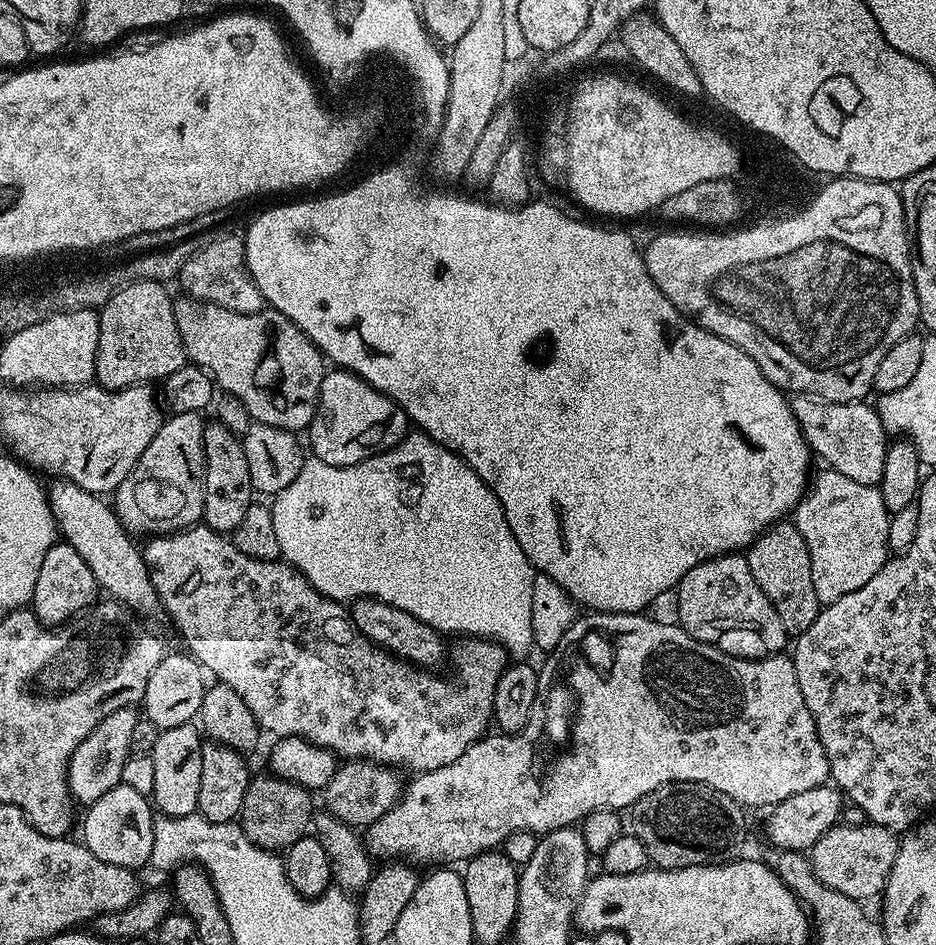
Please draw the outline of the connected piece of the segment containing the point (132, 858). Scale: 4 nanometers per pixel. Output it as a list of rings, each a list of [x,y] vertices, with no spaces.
[[[120,783],[114,790],[109,790],[107,794],[102,794],[102,798],[98,798],[98,802],[87,805],[85,812],[88,813],[85,816],[83,813],[82,816],[82,824],[84,820],[82,843],[97,858],[102,862],[110,862],[114,866],[122,866],[133,870],[140,870],[140,867],[145,867],[148,864],[148,859],[154,846],[154,826],[152,825],[154,808],[149,797],[138,794],[138,790],[130,790],[130,786]]]

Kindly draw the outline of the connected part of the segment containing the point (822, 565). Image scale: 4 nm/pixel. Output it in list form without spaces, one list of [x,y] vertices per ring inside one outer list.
[[[825,467],[811,477],[804,497],[796,503],[794,523],[806,538],[806,550],[810,550],[810,574],[814,577],[814,594],[821,605],[838,602],[846,594],[854,594],[854,590],[866,586],[878,570],[890,559],[888,546],[888,521],[890,513],[886,510],[879,487],[875,484],[859,484],[854,478],[846,478],[846,474],[838,474],[833,468]]]

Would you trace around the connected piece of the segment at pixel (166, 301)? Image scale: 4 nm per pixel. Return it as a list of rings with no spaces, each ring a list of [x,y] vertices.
[[[136,281],[130,286],[116,290],[109,301],[99,309],[100,329],[98,330],[98,354],[96,355],[96,375],[94,377],[95,383],[99,387],[119,390],[128,388],[131,384],[148,384],[153,382],[152,380],[162,382],[167,376],[174,374],[174,370],[178,370],[186,363],[184,347],[182,346],[182,334],[178,334],[178,322],[174,320],[174,306],[172,305],[174,296],[173,293],[168,293],[166,289],[168,288],[158,281]]]

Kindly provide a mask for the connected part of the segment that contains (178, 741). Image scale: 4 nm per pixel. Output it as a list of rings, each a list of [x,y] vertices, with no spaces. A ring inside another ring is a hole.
[[[189,722],[161,731],[158,742],[154,742],[154,750],[150,754],[154,762],[154,790],[150,800],[159,815],[185,816],[197,811],[204,746],[201,729],[195,723]]]

